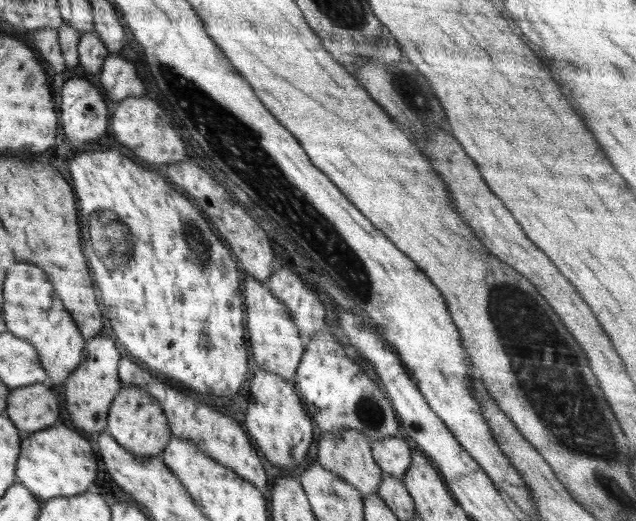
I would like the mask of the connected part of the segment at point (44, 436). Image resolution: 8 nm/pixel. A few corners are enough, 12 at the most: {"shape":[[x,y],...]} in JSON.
{"shape":[[62,424],[22,439],[17,480],[38,500],[86,492],[98,473]]}

